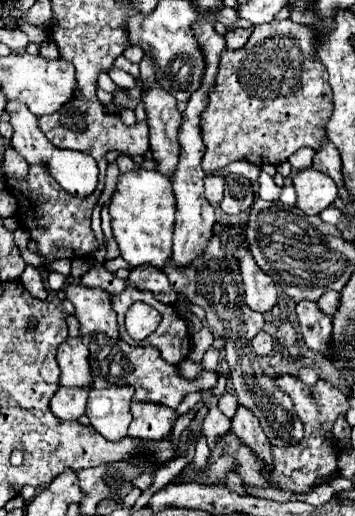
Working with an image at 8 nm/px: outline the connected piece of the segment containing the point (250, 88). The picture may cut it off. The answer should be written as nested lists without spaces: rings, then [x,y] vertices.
[[[286,18],[282,22],[274,20],[254,26],[254,32],[244,48],[226,48],[220,54],[214,90],[208,94],[208,106],[200,114],[202,142],[206,146],[202,168],[206,174],[212,174],[214,170],[220,170],[236,160],[252,162],[256,166],[278,166],[302,146],[312,150],[320,148],[326,138],[324,124],[332,114],[332,90],[324,66],[314,56],[316,42],[316,32],[310,26],[300,26]]]

